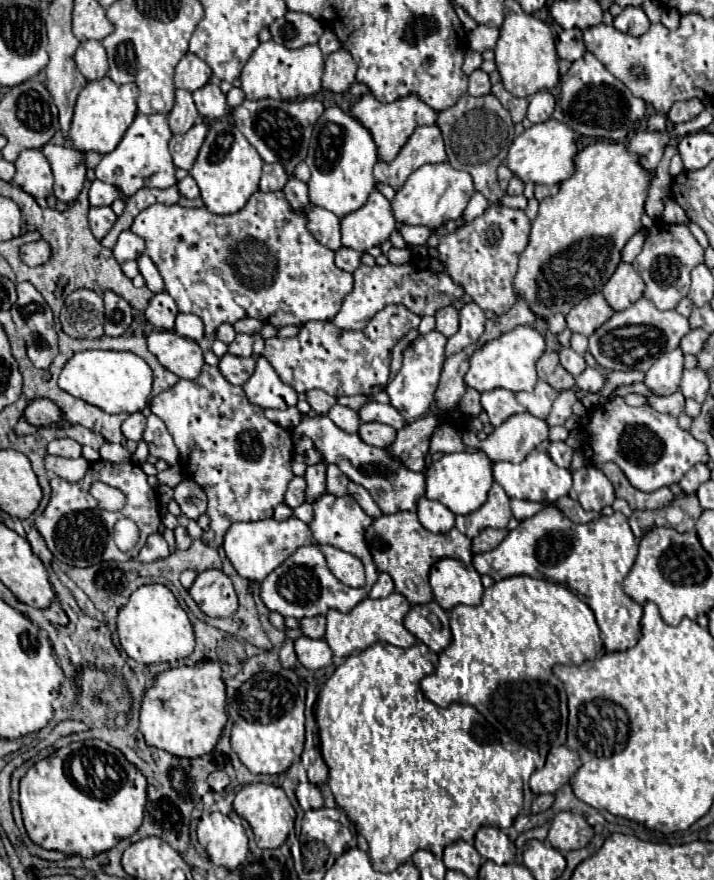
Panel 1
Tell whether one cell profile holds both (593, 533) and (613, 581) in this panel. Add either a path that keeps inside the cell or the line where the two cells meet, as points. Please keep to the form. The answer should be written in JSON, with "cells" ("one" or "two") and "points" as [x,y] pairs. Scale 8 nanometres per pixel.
{"cells":"one","points":[[606,555]]}

